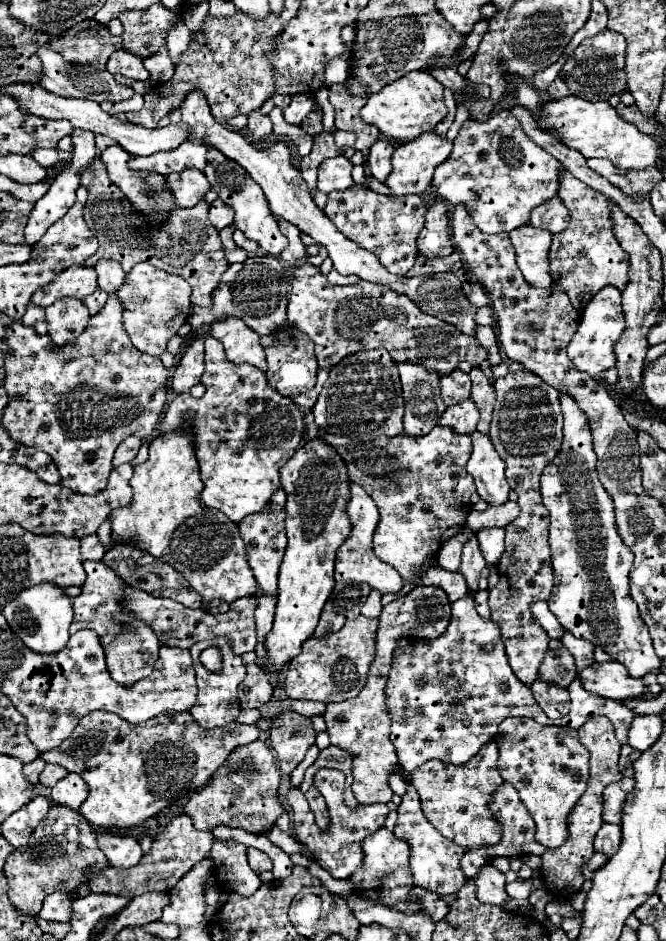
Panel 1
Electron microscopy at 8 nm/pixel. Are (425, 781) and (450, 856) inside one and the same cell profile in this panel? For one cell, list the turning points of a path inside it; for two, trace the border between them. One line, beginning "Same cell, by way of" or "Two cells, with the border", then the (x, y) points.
Two cells, with the border (408, 784), (411, 784), (417, 790), (423, 813), (433, 824), (433, 827), (443, 837), (454, 841), (466, 850)

